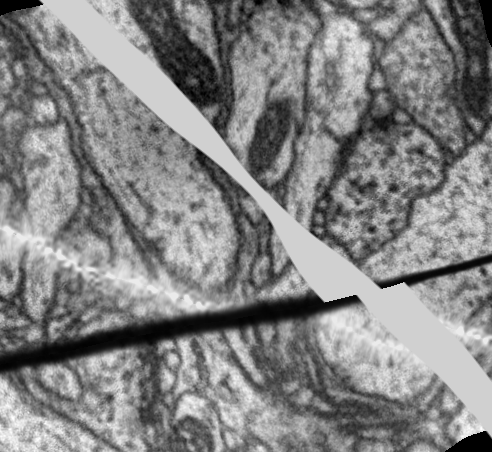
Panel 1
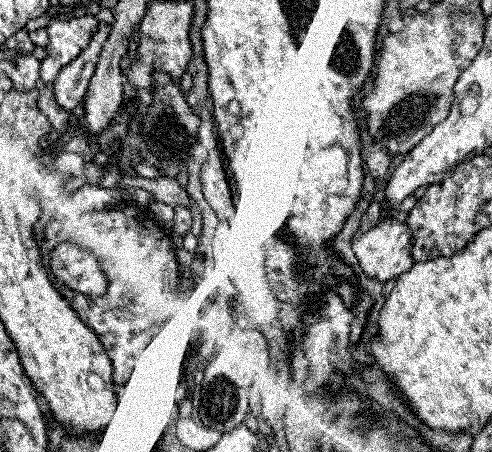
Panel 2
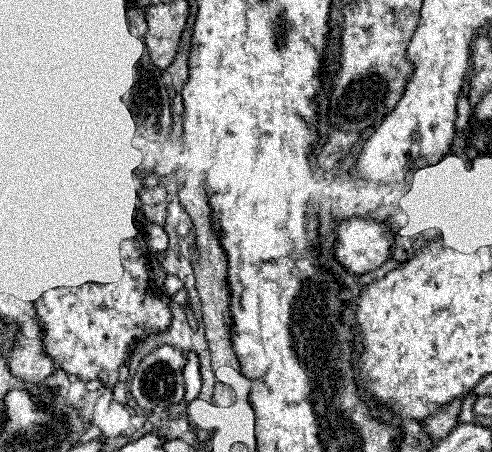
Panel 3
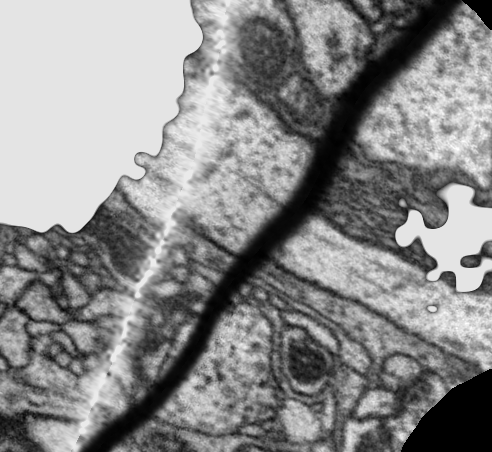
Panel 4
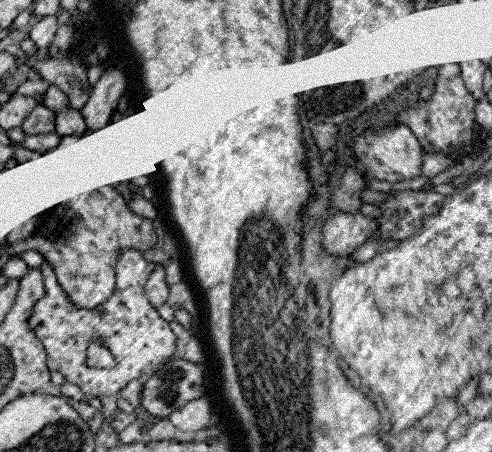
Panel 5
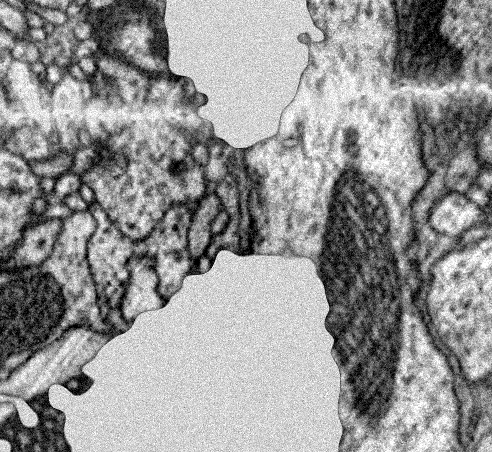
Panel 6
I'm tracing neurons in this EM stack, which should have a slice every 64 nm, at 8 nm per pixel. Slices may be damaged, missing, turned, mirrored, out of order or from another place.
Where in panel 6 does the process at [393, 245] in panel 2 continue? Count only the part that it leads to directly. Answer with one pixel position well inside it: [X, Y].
[453, 214]

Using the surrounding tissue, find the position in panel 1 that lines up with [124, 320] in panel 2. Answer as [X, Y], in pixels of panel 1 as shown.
[107, 408]

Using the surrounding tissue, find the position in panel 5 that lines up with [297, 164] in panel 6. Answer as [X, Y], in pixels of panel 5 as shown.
[196, 219]

